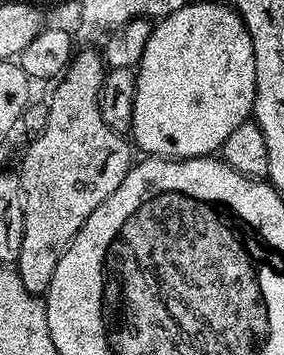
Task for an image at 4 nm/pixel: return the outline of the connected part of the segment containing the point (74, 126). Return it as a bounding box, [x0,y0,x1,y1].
[17,48,133,295]

